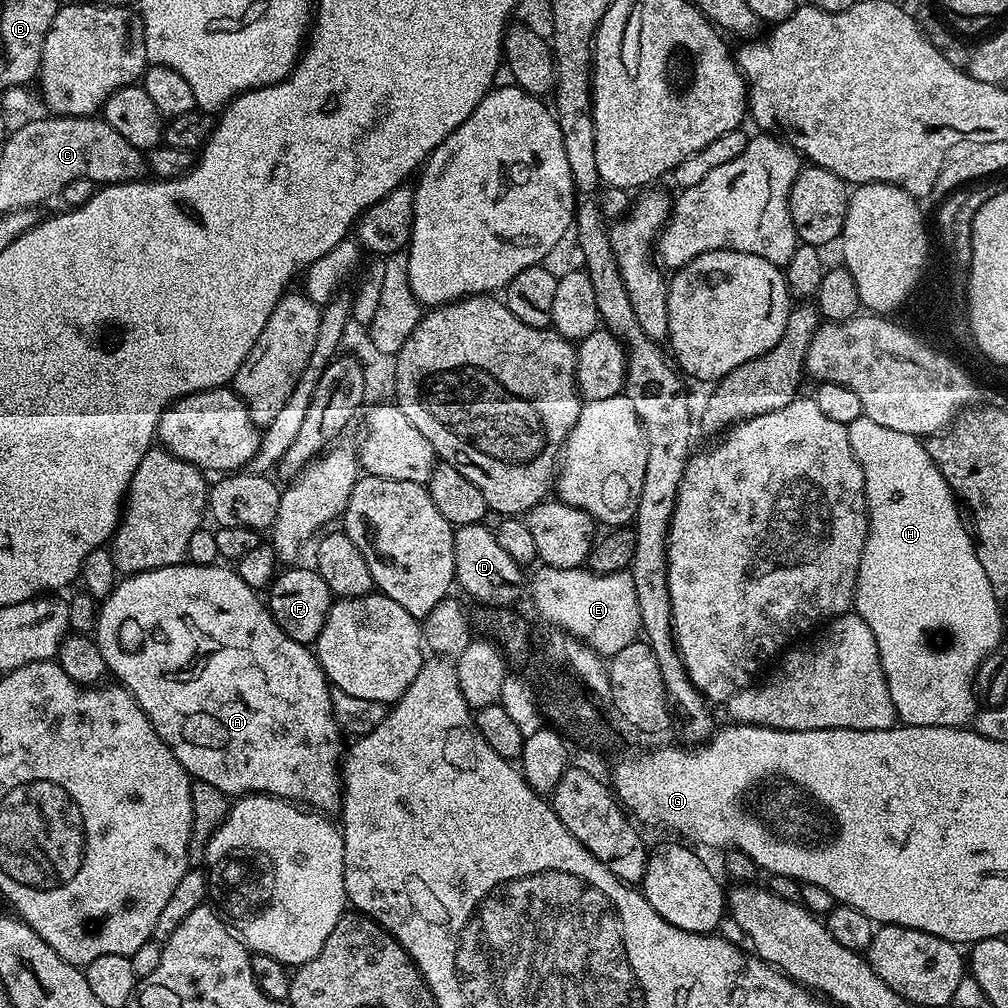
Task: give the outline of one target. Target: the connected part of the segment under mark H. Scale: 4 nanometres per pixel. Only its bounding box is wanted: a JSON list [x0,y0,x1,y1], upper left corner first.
[847,415,1004,728]

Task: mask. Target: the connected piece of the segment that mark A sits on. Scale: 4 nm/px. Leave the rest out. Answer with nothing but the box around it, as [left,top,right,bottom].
[94,562,342,814]

